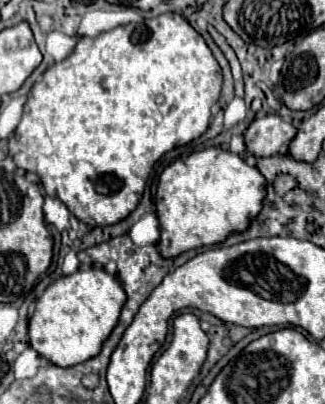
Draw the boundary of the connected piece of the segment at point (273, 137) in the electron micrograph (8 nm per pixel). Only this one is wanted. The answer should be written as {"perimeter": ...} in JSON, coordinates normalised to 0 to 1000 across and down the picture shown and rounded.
{"perimeter":[[[818,285],[806,295],[782,295],[751,329],[757,379],[782,384],[788,394],[849,384],[874,359],[905,344],[905,334],[911,319],[862,285]]]}

